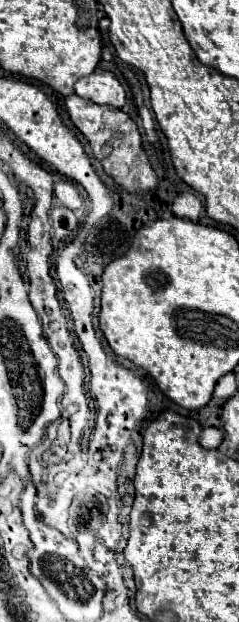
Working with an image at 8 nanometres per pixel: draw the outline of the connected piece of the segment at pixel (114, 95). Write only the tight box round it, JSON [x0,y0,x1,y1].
[74,70,126,108]

